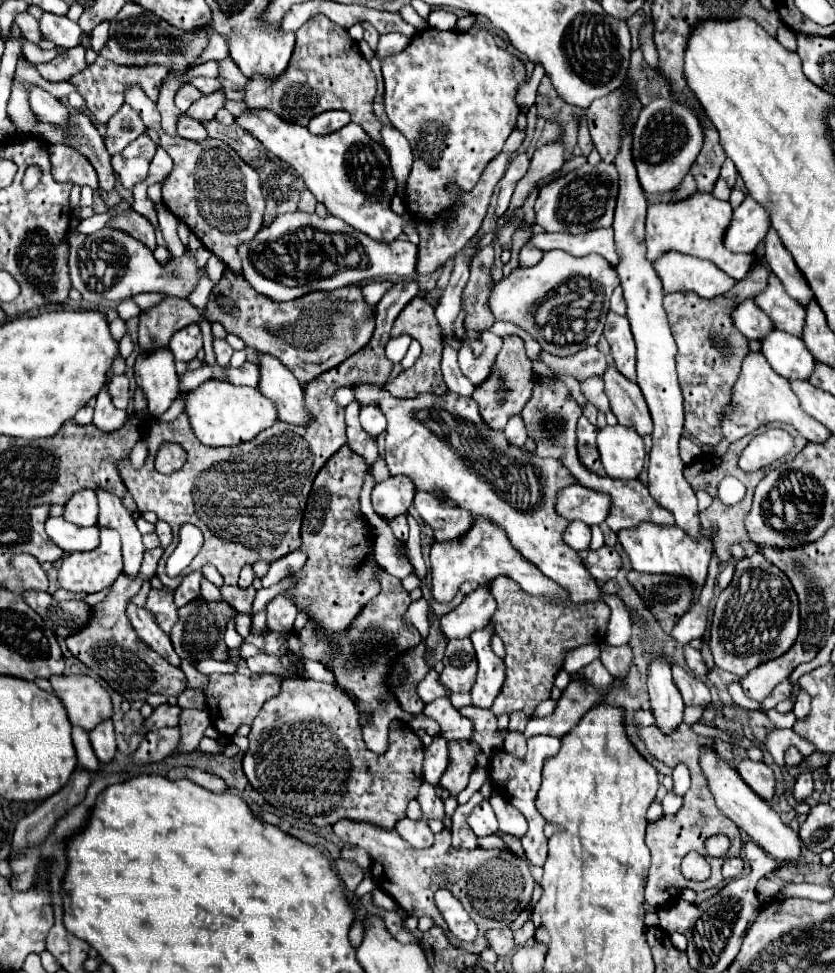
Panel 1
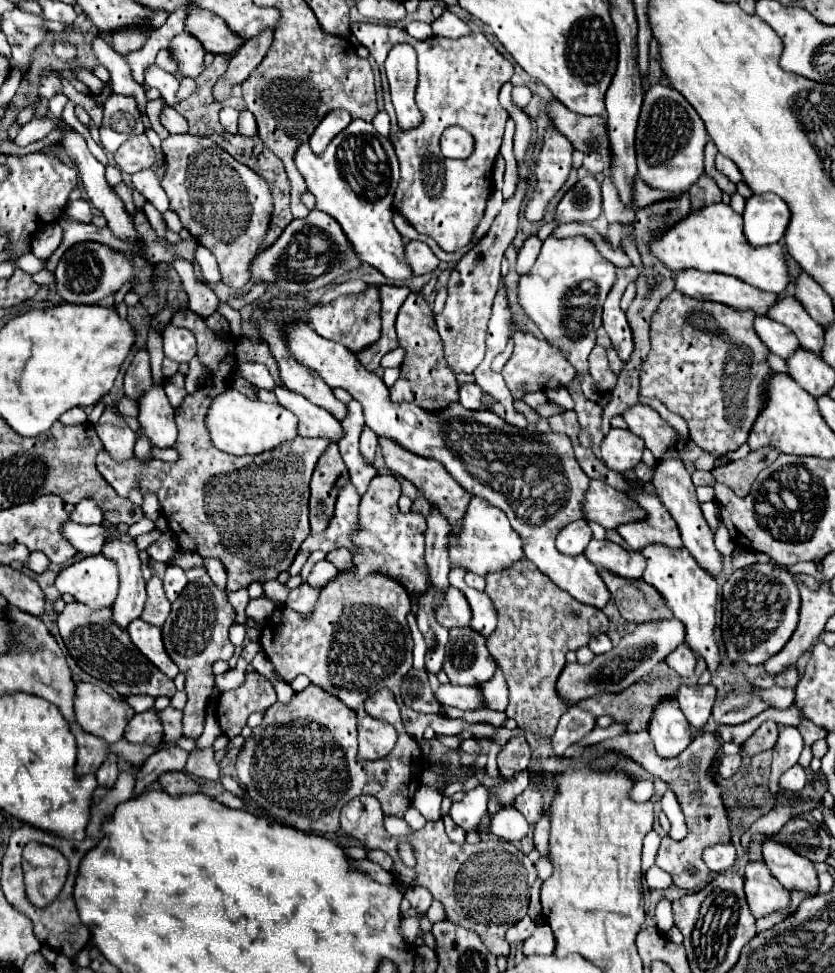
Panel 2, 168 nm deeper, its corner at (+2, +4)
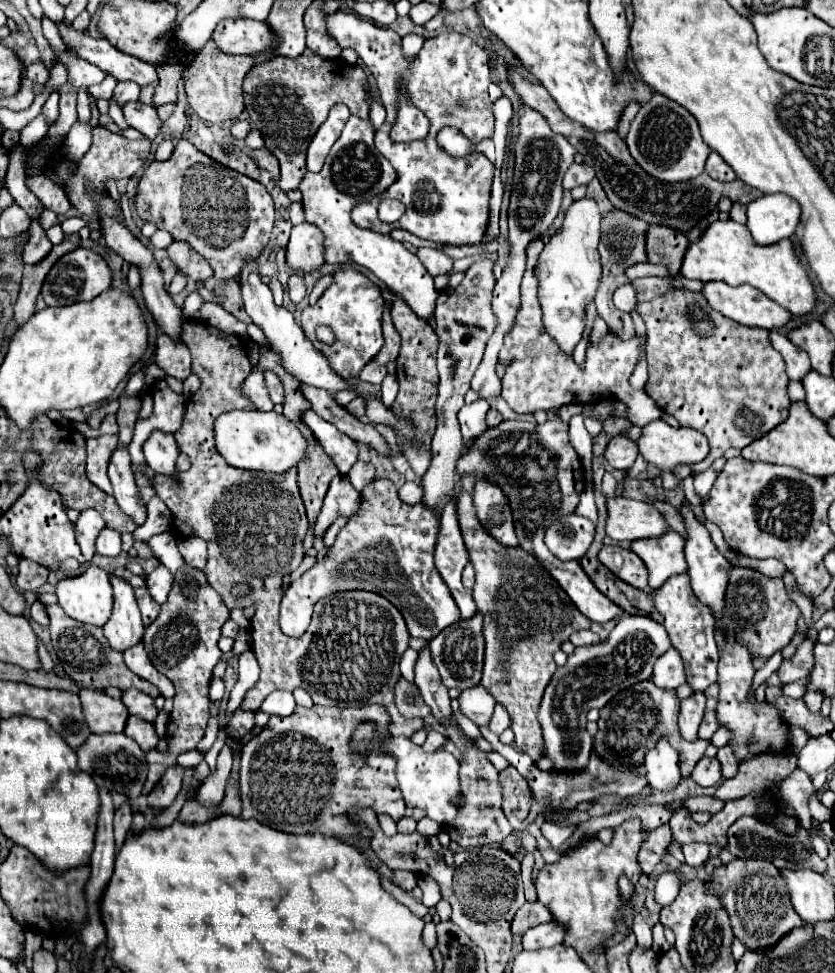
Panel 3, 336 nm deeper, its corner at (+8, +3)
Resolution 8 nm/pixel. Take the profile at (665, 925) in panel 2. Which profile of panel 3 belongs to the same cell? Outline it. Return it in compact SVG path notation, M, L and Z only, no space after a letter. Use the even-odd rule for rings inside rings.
M655 923L653 925L653 949L661 955L661 953L665 953L665 949L669 949L669 945L667 945L667 941L665 941L665 937L663 937L663 931L665 931L665 927L661 925L661 923Z

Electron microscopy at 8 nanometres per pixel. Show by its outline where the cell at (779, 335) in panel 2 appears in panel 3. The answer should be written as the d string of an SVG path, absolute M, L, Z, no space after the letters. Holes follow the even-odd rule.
M777 329L771 331L769 341L771 341L771 345L783 355L783 361L785 361L789 379L801 381L803 375L805 375L805 371L811 369L811 365L809 365L809 355L805 355L805 351L801 351L795 343L791 343L791 341L789 341L783 333L779 333Z

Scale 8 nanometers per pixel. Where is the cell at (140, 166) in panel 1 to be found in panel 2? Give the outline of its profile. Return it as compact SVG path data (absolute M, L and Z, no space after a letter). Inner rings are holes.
M139 134L129 138L123 146L119 146L119 150L115 152L115 160L122 172L135 174L149 168L155 162L155 150L149 144L147 136Z

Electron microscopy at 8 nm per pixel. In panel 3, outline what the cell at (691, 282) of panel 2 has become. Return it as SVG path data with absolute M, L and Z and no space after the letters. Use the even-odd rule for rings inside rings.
M713 281L703 283L701 293L715 311L749 327L775 329L791 319L791 313L787 309L771 301L761 291L753 289L751 285L731 287L727 283Z

